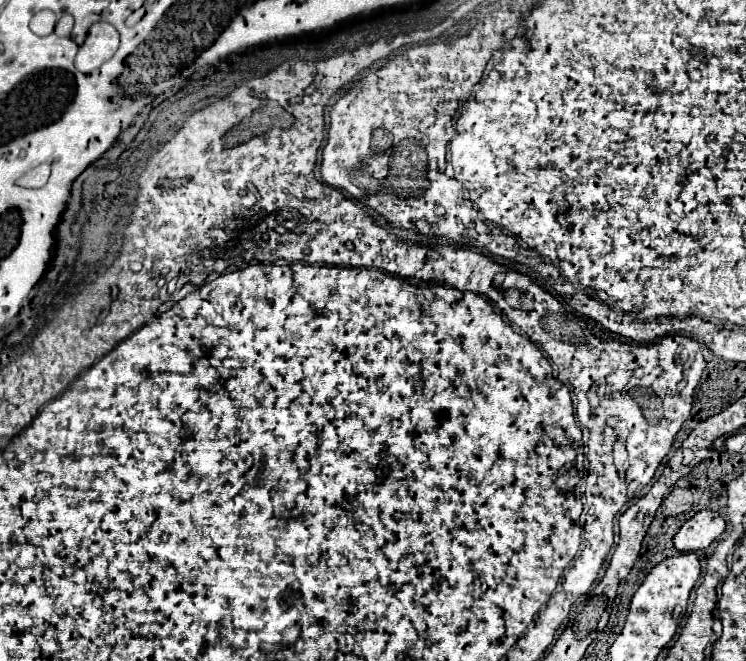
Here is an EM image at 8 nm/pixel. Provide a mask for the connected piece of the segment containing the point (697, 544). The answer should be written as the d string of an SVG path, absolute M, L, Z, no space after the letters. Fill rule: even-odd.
M699 510L693 518L689 518L681 530L675 534L675 548L681 552L697 552L707 548L713 540L717 540L725 532L725 520L713 510Z

